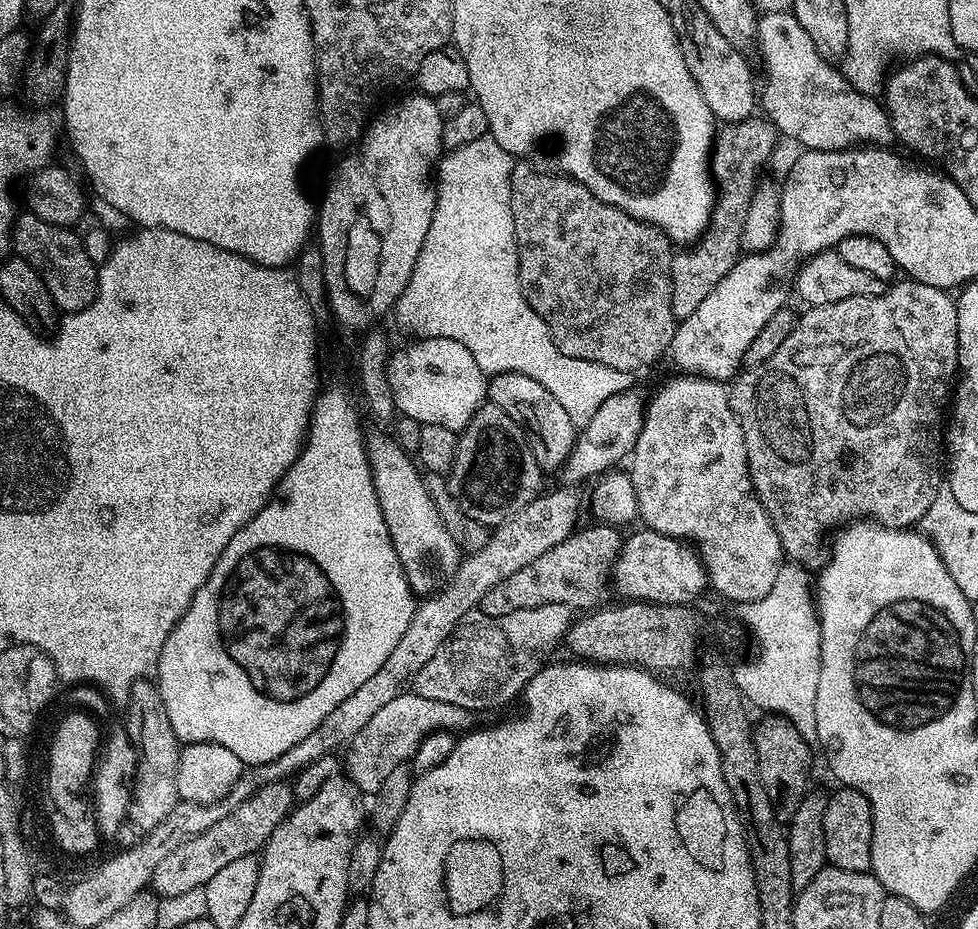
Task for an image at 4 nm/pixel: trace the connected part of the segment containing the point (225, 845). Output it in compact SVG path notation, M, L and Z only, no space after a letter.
M279 780L257 788L256 793L246 802L242 802L237 808L232 808L230 814L222 818L222 822L210 826L210 830L206 830L203 834L198 834L198 838L182 842L178 850L174 850L158 865L158 870L154 870L152 875L151 883L155 895L165 898L186 894L186 890L203 888L210 882L210 878L214 878L214 874L218 874L218 870L224 869L230 862L259 853L270 838L270 834L274 834L280 823L288 819L293 807L293 785L288 780Z

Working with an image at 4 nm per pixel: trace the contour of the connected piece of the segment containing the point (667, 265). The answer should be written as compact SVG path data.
M520 162L512 169L510 178L510 206L514 218L514 234L516 235L516 249L520 263L520 285L526 302L530 302L532 309L548 324L552 340L562 354L570 358L582 358L586 362L598 362L602 366L610 366L619 372L639 374L643 368L648 368L660 355L667 353L672 347L672 339L676 333L678 323L672 309L672 258L674 245L665 232L660 232L652 224L642 222L590 194L586 186L569 176L559 175L551 170L541 170L528 162Z

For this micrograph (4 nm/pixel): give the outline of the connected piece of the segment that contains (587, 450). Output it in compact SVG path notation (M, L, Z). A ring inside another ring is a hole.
M636 390L620 392L608 398L596 411L594 418L590 418L590 422L579 429L574 450L562 469L563 483L576 486L572 484L580 484L591 476L600 478L619 465L616 464L619 460L627 461L632 447L638 442L638 434L642 434L645 411L645 397L640 397Z

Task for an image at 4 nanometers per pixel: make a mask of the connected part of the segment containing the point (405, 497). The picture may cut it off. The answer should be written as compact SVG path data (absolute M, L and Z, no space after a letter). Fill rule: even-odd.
M376 430L366 440L368 461L372 464L372 481L382 506L382 518L386 518L390 542L404 567L408 584L417 597L427 598L439 592L449 577L455 574L462 561L462 549L458 542L454 542L450 530L446 530L438 514L438 506L434 506L434 498L430 498L430 490L424 481L425 473L418 467L417 461L403 452L399 444L389 437L388 441L383 435L387 436L383 431Z

